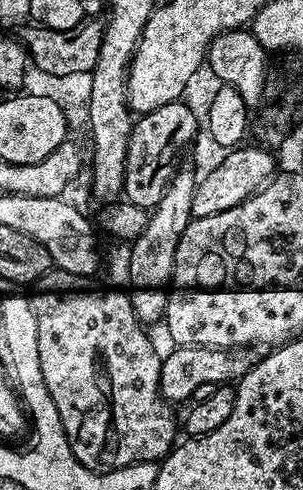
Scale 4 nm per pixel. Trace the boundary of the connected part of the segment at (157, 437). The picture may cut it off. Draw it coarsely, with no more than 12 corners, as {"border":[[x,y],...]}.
{"border":[[46,272],[39,370],[75,458],[164,460],[179,420],[132,299]]}

